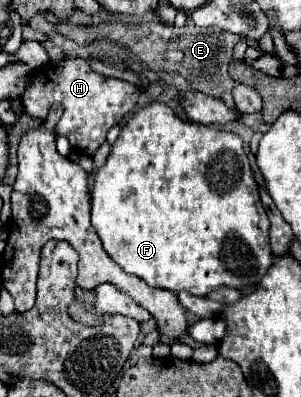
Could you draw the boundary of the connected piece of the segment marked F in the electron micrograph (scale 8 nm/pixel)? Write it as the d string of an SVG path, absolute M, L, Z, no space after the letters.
M152 103L144 109L140 109L124 127L120 137L116 139L116 143L112 145L112 153L106 161L106 165L102 165L96 175L94 175L94 187L92 187L92 225L96 229L96 233L102 239L102 245L106 249L106 253L130 275L136 275L140 279L144 279L150 287L160 287L160 289L168 289L168 291L188 291L196 297L206 297L208 293L212 293L218 287L234 287L234 289L242 289L242 287L250 287L250 285L258 285L260 279L266 275L266 271L272 267L274 263L274 255L270 249L270 221L268 215L260 203L260 195L258 195L258 185L254 181L248 157L242 149L242 139L234 133L222 131L216 125L198 125L192 121L182 121L174 115L174 111L170 107L166 107L164 103Z

